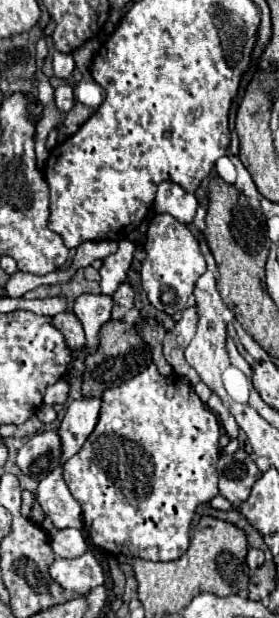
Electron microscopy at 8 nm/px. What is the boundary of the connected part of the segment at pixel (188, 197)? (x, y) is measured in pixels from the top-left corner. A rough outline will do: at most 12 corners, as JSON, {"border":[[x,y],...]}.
{"border":[[172,181],[158,185],[154,209],[190,223],[198,209],[192,193]]}

